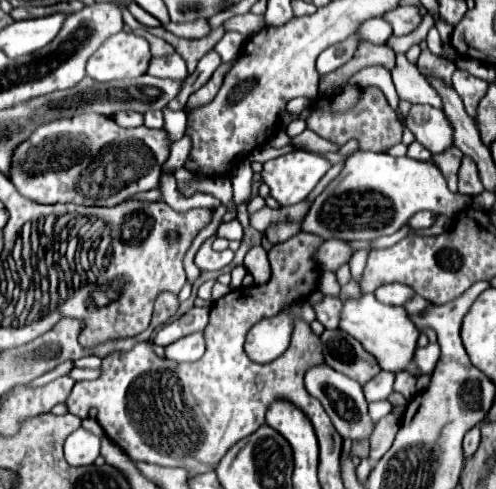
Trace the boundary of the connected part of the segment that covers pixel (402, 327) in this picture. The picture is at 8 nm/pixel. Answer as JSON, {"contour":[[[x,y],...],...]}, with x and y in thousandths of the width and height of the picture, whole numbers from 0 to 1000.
{"contour":[[[728,597],[720,609],[696,609],[692,613],[683,671],[692,671],[700,683],[708,683],[724,699],[732,699],[732,708],[748,724],[756,724],[756,732],[772,757],[784,757],[784,761],[821,757],[833,769],[845,769],[845,761],[837,757],[837,744],[833,744],[833,720],[841,712],[845,675],[825,654],[825,642],[813,626],[772,622],[756,609],[756,601]]]}

